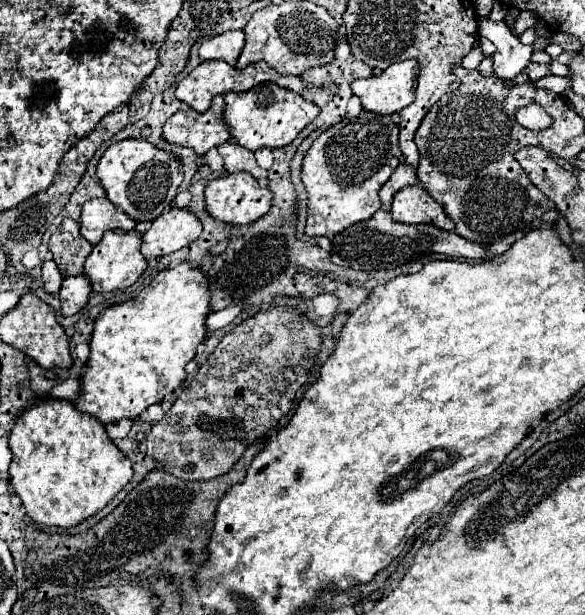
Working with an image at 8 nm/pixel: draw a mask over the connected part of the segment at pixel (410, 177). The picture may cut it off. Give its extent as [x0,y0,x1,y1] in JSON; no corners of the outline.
[379,163,417,209]

